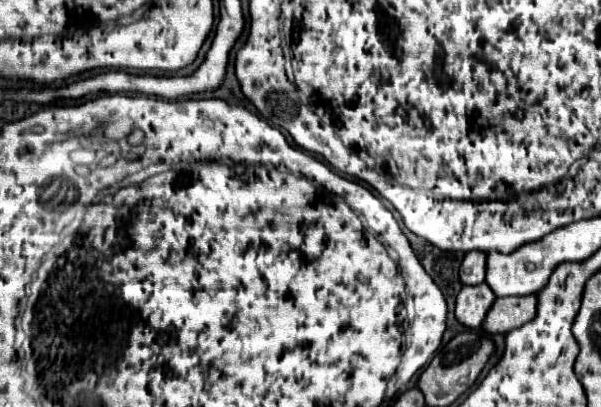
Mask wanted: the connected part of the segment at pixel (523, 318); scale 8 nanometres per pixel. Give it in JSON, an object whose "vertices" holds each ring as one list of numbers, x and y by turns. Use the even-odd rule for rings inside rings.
{"vertices":[[537,295,495,299,495,303,491,305,491,309,483,319,481,329,489,335,497,335,497,333,503,335,531,321,535,317,535,307,537,307]]}

